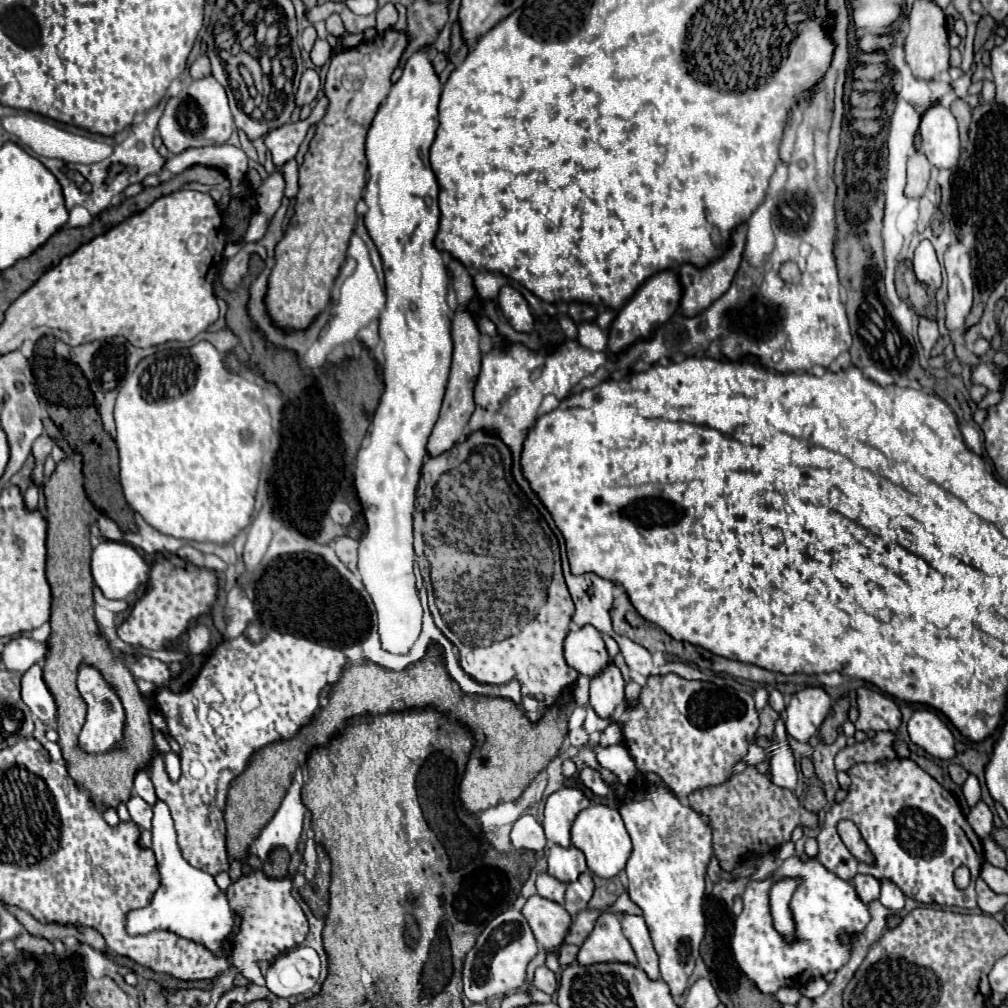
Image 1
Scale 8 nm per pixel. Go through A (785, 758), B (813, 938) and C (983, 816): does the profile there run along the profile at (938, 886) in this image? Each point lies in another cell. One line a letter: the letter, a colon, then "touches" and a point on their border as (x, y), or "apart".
A: apart
B: touches (831, 871)
C: touches (973, 829)

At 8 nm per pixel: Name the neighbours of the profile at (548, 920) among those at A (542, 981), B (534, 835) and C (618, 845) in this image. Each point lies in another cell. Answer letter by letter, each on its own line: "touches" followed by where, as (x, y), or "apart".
A: touches (549, 968)
B: apart
C: apart

